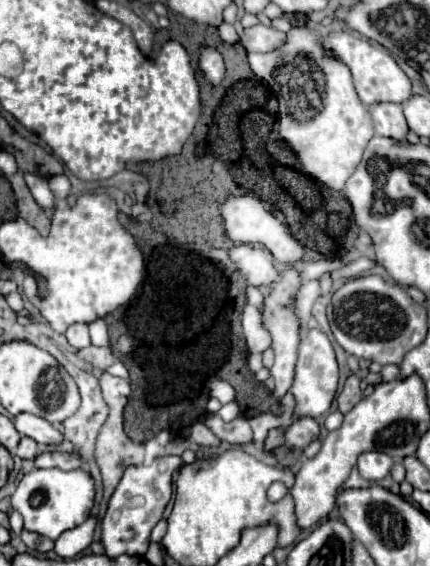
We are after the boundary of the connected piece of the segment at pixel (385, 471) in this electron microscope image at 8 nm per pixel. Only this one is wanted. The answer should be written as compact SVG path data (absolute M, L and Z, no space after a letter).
M364 452L358 458L360 476L370 482L378 482L378 480L386 478L390 474L392 464L394 464L394 460L390 456L386 456L384 452Z

